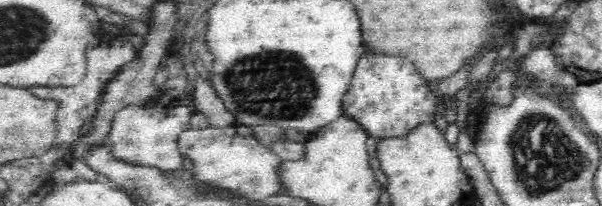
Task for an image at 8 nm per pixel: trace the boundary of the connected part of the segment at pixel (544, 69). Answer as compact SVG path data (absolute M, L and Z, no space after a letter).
M543 45L531 47L531 51L523 59L520 59L514 68L531 73L531 75L561 88L574 88L581 83L575 75L557 65L552 48L543 47Z

